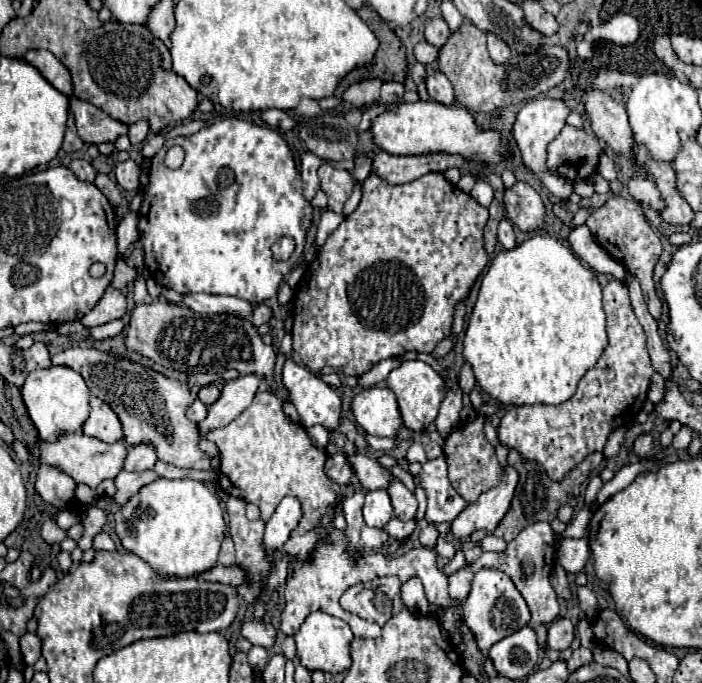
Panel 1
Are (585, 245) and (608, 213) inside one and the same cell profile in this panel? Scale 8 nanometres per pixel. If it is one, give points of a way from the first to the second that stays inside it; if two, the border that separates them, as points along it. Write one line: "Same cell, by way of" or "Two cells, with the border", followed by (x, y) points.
Two cells, with the border (586, 224), (598, 245), (605, 249), (616, 261), (621, 261), (627, 272)

